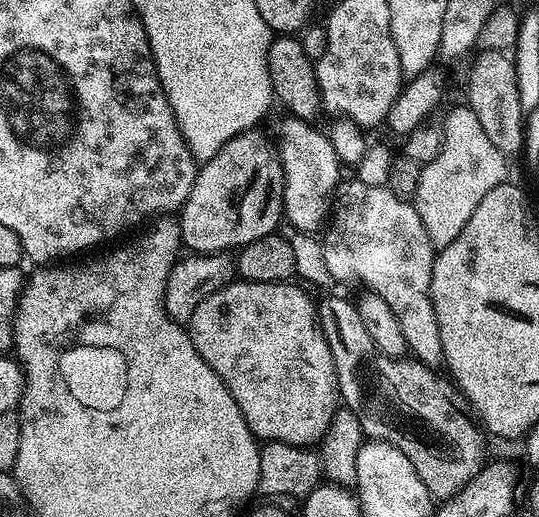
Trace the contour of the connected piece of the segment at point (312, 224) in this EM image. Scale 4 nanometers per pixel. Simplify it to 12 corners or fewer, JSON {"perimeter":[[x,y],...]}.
{"perimeter":[[287,117],[276,136],[285,219],[325,223],[339,158],[313,123]]}

